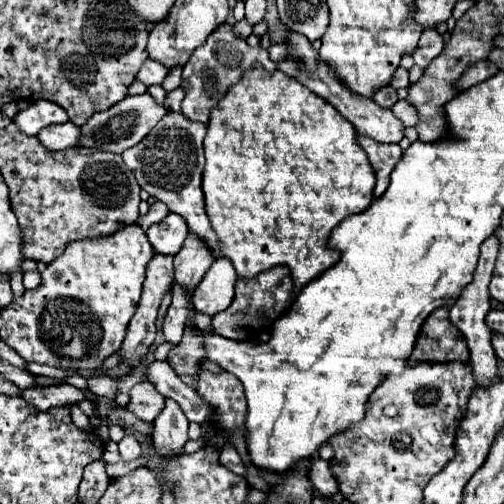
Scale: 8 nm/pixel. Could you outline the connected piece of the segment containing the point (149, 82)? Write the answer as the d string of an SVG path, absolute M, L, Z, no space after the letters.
M145 60L141 70L137 72L137 80L141 80L145 86L153 86L153 84L161 84L167 78L167 68L161 66L155 60Z

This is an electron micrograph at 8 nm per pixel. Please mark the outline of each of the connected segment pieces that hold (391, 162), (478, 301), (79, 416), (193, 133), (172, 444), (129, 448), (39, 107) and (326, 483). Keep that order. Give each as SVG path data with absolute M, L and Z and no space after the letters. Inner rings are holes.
M357 134L357 144L367 152L369 162L375 170L377 184L375 184L373 194L375 194L375 198L379 198L389 186L389 174L393 172L395 164L403 156L403 150L397 144L381 144L381 142L375 142L373 138L361 136L361 134Z
M495 236L487 238L481 244L481 256L473 274L473 282L461 292L461 296L457 298L457 302L453 304L451 312L451 320L453 324L463 332L467 346L469 346L469 364L473 368L473 378L477 382L477 386L491 386L497 378L497 356L495 350L491 346L491 332L485 324L485 316L491 310L491 296L489 296L489 282L491 282L491 274L493 274L493 266L495 266L495 258L497 258L497 248L499 248L499 240Z
M71 406L73 408L73 422L79 426L79 428L85 428L85 430L93 430L93 426L89 424L89 416L85 416L85 412L79 408L79 406Z
M167 112L161 118L161 122L137 146L125 150L121 156L125 164L133 170L139 186L145 192L149 192L149 196L163 202L169 208L169 212L179 214L185 220L189 232L199 240L203 240L215 258L221 258L223 256L221 246L205 214L205 202L201 190L201 172L205 166L203 158L205 132L207 132L205 124L189 122L187 118L183 118L181 112Z
M165 400L165 408L155 418L153 430L153 446L161 458L183 454L183 446L187 444L187 418L175 400Z
M127 434L127 436L119 442L119 452L121 452L123 460L135 460L135 458L139 458L139 456L143 454L139 440L137 440L135 436L131 436L131 434Z
M37 100L27 110L19 112L13 118L13 122L21 128L21 132L25 132L29 136L35 136L41 128L45 128L49 124L63 124L67 120L69 118L67 118L65 110L49 100Z
M315 458L309 466L309 480L311 484L325 496L331 496L335 494L339 488L337 488L337 480L331 472L331 466L327 460L321 460L321 458Z

